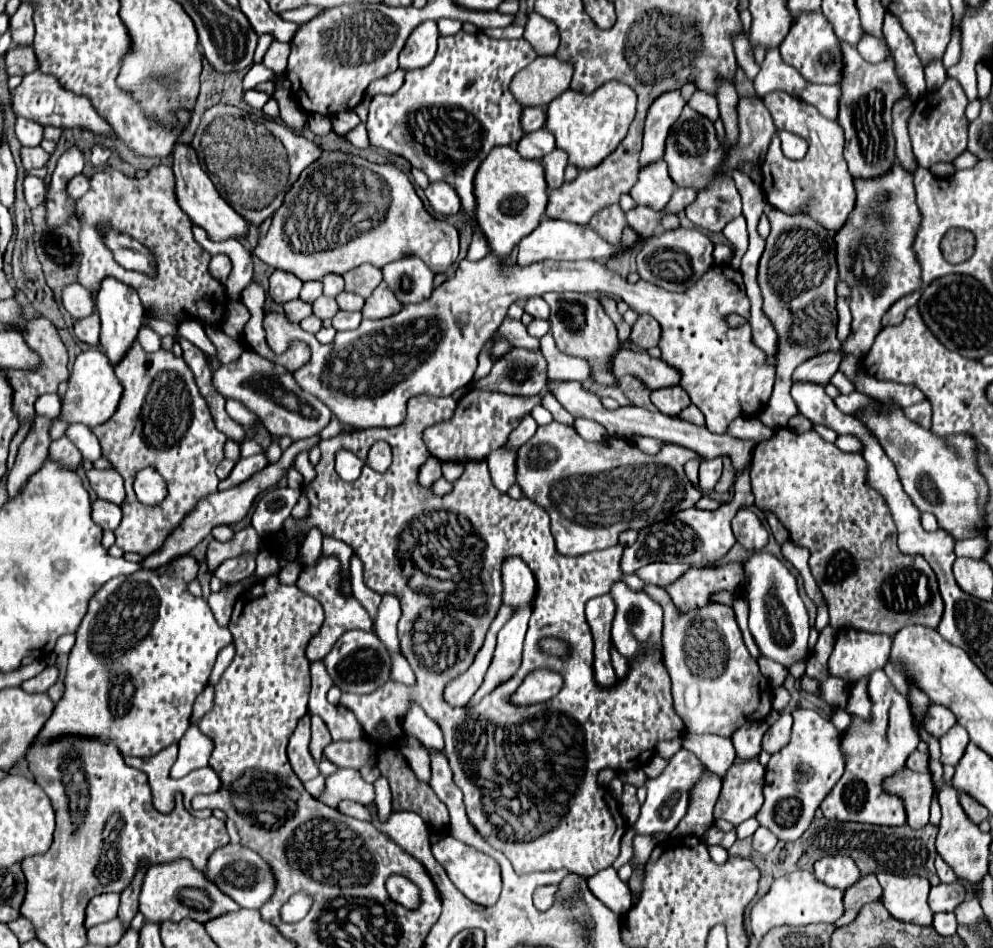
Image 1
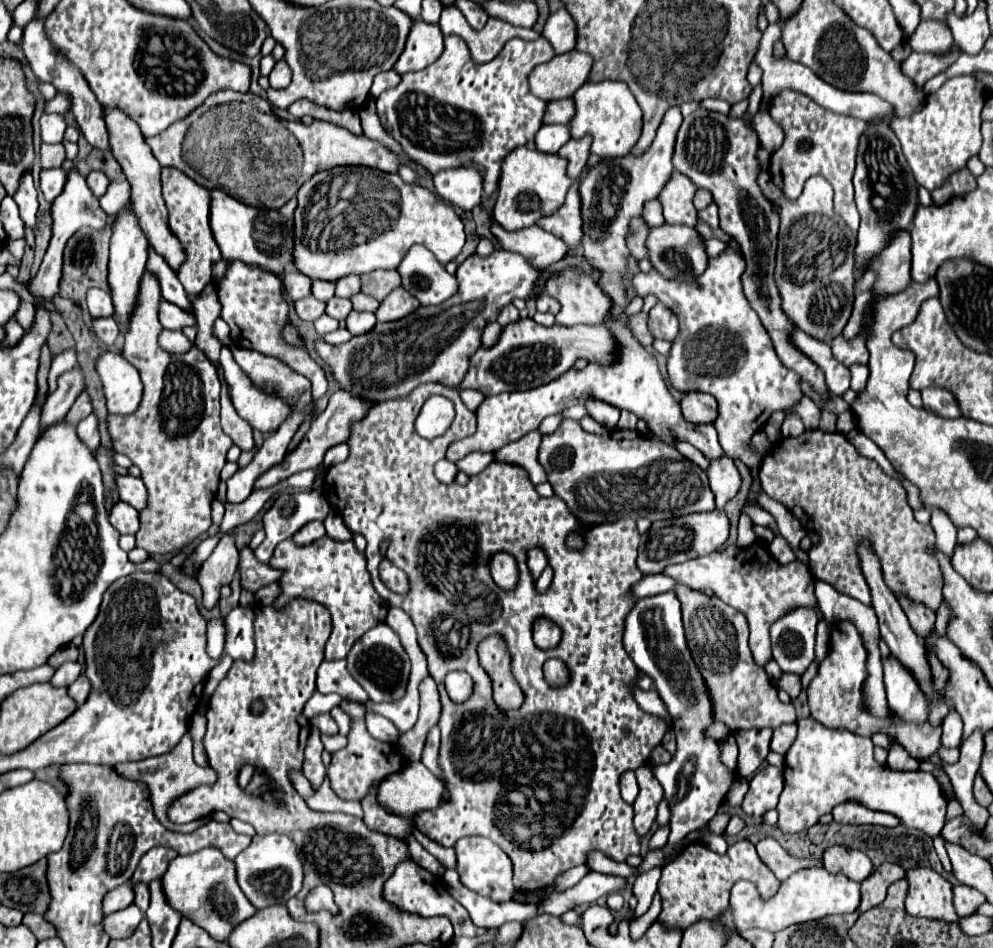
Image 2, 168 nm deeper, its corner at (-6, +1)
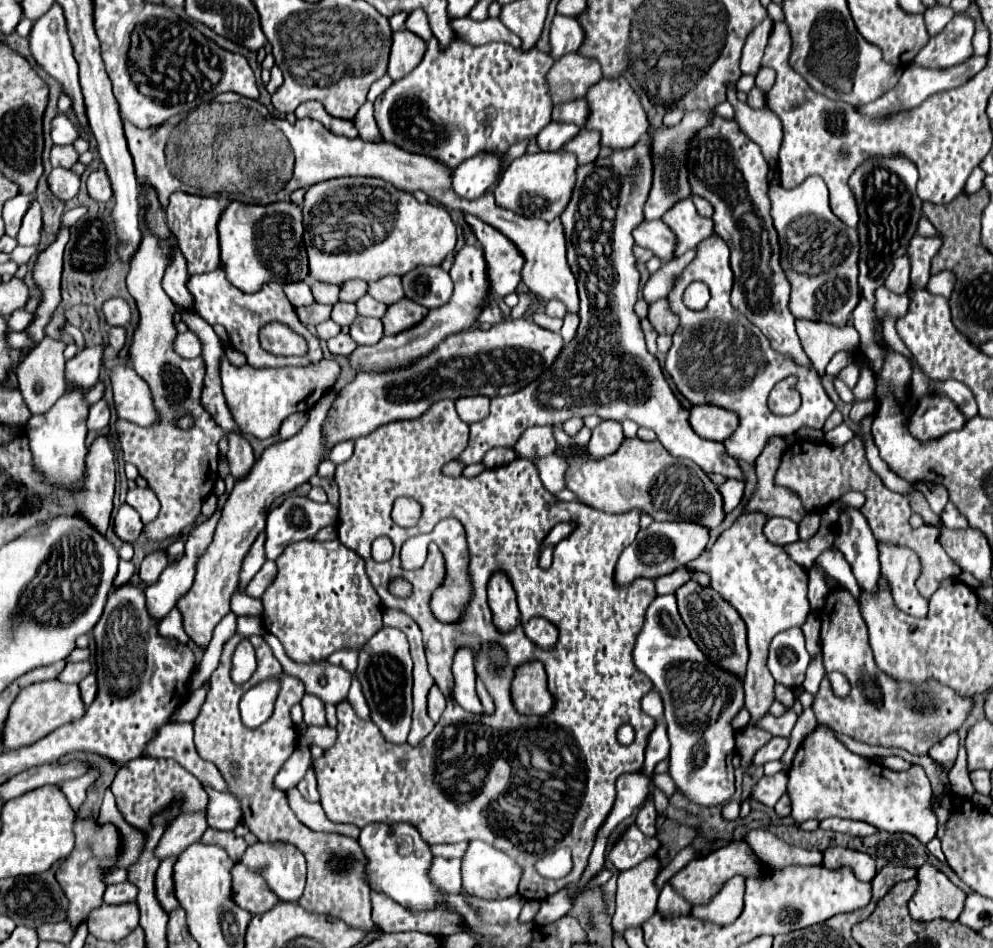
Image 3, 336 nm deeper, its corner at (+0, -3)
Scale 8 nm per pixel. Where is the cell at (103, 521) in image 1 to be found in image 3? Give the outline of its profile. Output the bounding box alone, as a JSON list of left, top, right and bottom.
[115,504,143,542]

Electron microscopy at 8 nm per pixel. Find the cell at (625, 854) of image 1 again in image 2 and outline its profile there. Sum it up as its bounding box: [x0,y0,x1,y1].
[443,870,537,928]

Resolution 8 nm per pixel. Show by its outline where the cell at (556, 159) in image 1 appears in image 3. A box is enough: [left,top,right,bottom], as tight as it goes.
[563,130,599,164]

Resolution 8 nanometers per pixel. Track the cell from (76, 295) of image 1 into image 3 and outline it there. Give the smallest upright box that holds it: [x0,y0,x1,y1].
[101,298,131,326]

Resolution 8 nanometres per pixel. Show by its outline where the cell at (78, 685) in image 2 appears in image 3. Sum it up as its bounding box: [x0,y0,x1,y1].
[79,674,97,706]

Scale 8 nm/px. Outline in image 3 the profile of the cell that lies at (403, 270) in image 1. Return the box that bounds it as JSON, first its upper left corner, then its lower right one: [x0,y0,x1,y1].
[401,266,453,308]

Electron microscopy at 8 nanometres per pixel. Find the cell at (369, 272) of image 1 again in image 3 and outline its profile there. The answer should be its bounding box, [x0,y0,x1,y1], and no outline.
[367,276,405,304]

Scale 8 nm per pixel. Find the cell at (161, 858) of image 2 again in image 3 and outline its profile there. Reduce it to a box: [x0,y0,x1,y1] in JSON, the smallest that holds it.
[155,812,207,860]

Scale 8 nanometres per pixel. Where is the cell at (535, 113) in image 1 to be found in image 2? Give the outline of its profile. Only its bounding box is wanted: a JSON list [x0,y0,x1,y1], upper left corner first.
[543,98,575,124]

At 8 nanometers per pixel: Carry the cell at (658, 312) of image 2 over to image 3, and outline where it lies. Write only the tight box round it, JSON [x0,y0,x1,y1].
[649,298,679,336]

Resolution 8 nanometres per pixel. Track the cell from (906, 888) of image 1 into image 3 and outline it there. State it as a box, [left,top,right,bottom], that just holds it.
[909,864,965,922]

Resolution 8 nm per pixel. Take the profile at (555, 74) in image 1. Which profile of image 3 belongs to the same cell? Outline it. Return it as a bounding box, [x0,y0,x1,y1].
[545,52,601,106]

